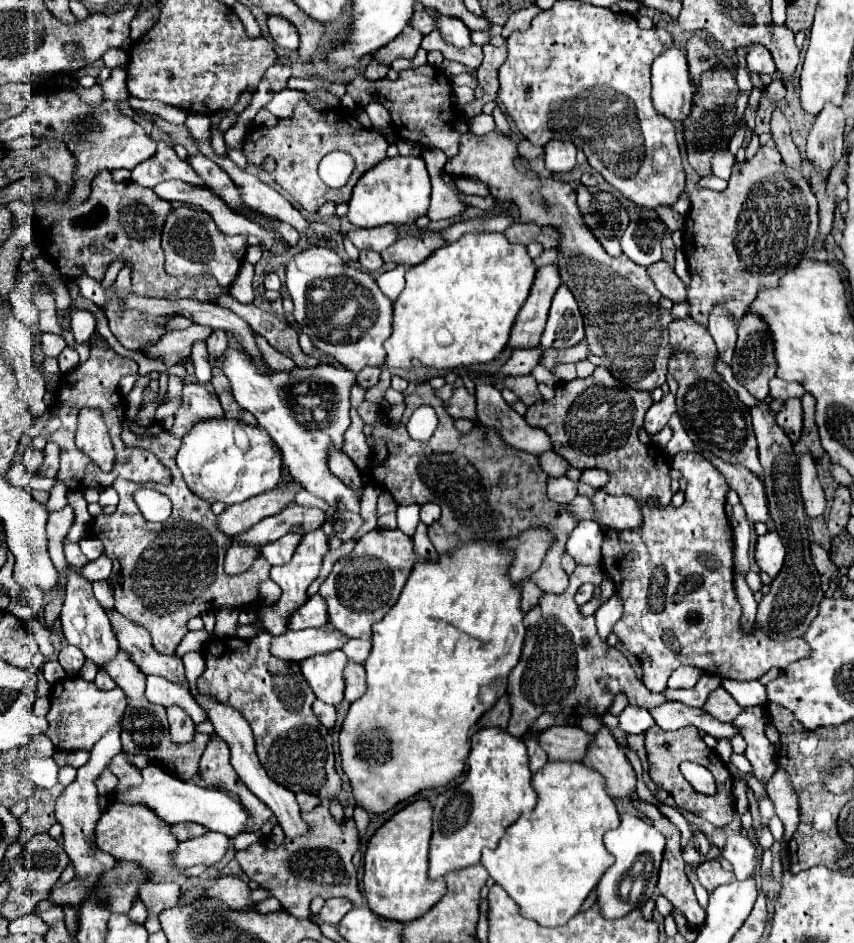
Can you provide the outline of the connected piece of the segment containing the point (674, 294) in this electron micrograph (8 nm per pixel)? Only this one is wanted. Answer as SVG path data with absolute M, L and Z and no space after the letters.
M664 259L648 265L646 269L648 269L648 275L652 277L656 289L662 293L662 297L668 297L674 303L686 301L686 295L688 295L686 285L680 281L680 277L674 273L674 269Z

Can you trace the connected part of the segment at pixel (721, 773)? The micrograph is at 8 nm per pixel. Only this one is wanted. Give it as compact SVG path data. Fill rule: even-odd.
M658 725L650 727L646 731L646 753L648 753L648 761L650 761L650 777L652 781L666 789L674 801L676 801L676 807L688 811L688 813L694 813L706 821L710 821L714 827L722 829L726 827L730 821L732 821L732 815L734 815L734 797L732 797L732 777L730 777L730 771L726 769L724 761L716 755L712 757L712 749L706 747L706 743L702 741L702 735L696 727L688 725L684 729L678 729L678 731L664 731L660 729ZM688 759L694 759L694 763L700 763L700 765L706 765L712 773L714 773L714 779L716 779L716 785L718 785L718 793L716 797L706 797L702 793L698 793L680 773L680 763L682 761L688 761Z

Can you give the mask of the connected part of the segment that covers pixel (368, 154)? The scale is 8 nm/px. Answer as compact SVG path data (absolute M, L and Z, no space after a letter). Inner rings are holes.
M298 103L296 115L292 119L280 119L276 127L258 127L256 125L244 137L244 153L246 153L248 161L254 165L262 165L264 157L272 155L276 159L276 169L270 177L276 179L276 183L286 193L290 193L306 211L318 211L326 201L338 203L338 197L340 197L340 203L348 203L356 181L368 169L372 169L382 159L386 159L386 149L388 149L388 141L384 139L384 135L362 127L350 111L340 107L338 111L332 111L332 119L330 119L330 115L318 113L306 103ZM336 149L350 153L356 161L356 169L344 187L330 189L328 185L324 185L320 181L316 169L318 169L320 159L326 153L336 151Z

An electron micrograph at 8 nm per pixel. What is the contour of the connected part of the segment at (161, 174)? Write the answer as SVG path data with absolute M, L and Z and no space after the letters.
M158 143L156 153L132 169L132 181L136 181L138 185L144 185L144 187L150 187L150 189L154 189L154 185L158 185L162 181L170 181L170 179L186 181L192 187L210 189L196 175L196 171L188 165L188 161L182 161L174 153L174 149L166 143Z

